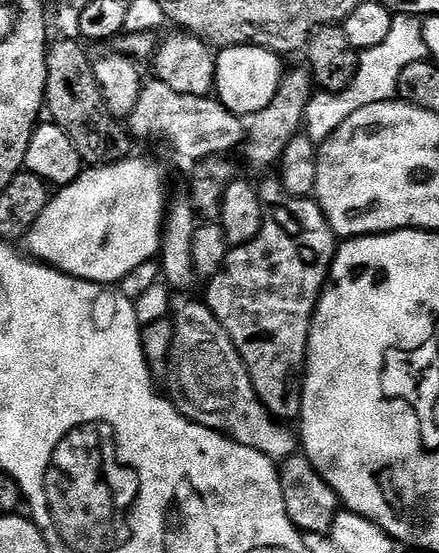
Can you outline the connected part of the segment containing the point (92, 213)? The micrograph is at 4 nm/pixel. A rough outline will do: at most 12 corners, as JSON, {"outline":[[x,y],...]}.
{"outline":[[133,155],[49,200],[27,252],[115,286],[160,251],[164,173]]}

